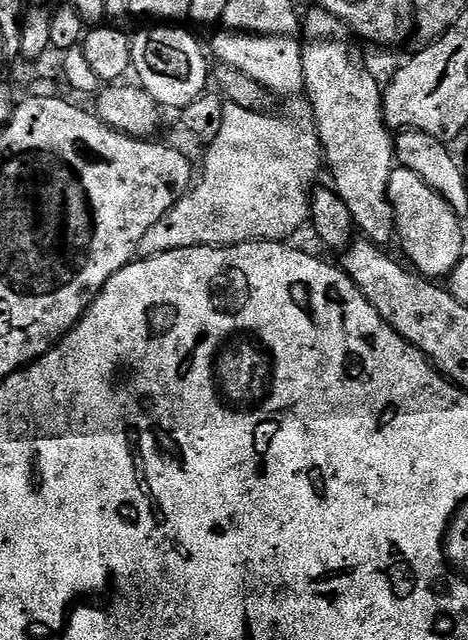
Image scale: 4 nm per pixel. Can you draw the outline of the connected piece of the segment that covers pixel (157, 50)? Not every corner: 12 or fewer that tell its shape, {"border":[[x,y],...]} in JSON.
{"border":[[157,25],[140,86],[163,109],[206,94],[211,63],[181,25]]}

